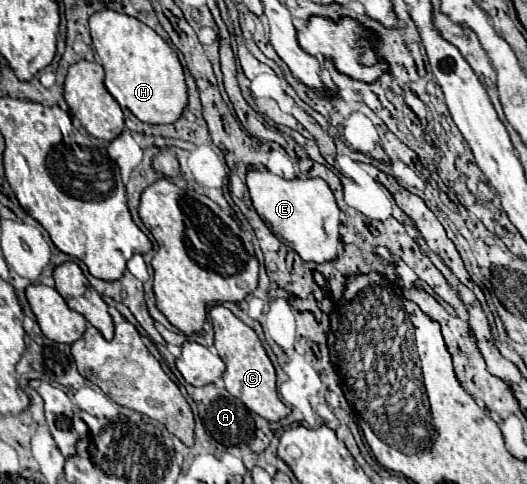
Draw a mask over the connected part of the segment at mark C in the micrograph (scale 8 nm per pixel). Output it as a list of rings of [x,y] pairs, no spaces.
[[[215,305],[209,311],[211,321],[213,321],[213,329],[215,329],[215,349],[219,353],[219,357],[223,359],[223,363],[227,365],[225,373],[223,373],[223,381],[225,381],[225,389],[241,399],[245,403],[247,409],[255,411],[257,415],[261,415],[267,421],[279,421],[281,417],[289,415],[291,409],[285,407],[277,395],[277,387],[275,387],[275,367],[269,361],[257,333],[247,327],[241,319],[237,319],[229,309]]]

